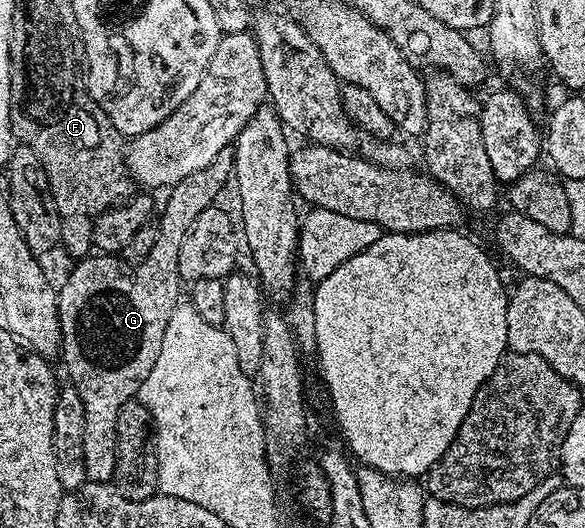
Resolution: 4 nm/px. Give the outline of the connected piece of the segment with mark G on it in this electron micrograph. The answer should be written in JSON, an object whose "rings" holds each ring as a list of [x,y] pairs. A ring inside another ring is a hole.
{"rings":[[[232,146],[219,149],[215,161],[168,192],[165,212],[157,223],[158,240],[151,253],[124,271],[122,260],[113,253],[93,253],[76,260],[73,272],[57,291],[61,322],[59,359],[65,362],[68,382],[79,389],[83,401],[83,465],[90,483],[108,483],[115,473],[117,460],[117,422],[125,403],[140,392],[147,373],[155,366],[163,333],[171,321],[173,308],[183,295],[179,273],[179,249],[183,237],[195,225],[195,217],[213,206],[215,195],[233,174]]]}

